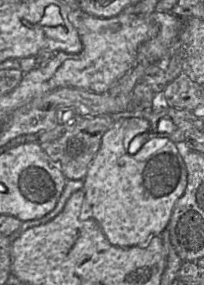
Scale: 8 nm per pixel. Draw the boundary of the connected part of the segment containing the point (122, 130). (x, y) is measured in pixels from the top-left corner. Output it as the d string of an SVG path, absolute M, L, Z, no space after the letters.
M116 118L111 128L102 136L100 147L83 179L85 216L96 221L105 231L107 240L115 245L138 246L145 244L152 236L160 236L168 227L174 207L187 186L188 176L183 157L177 144L169 138L149 139L137 153L128 153L131 140L147 132L150 132L150 123L144 118Z

